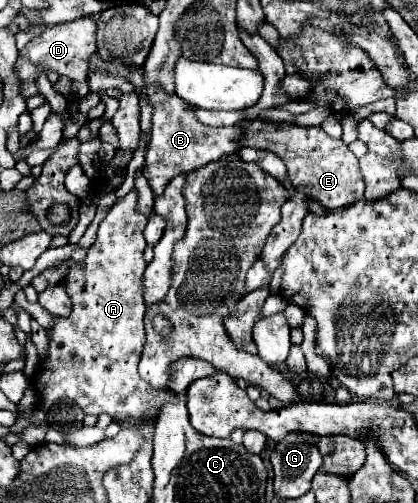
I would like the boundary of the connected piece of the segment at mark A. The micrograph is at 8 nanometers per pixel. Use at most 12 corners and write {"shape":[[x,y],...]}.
{"shape":[[136,195],[72,263],[30,377],[38,411],[74,399],[136,421],[176,397],[138,375],[146,217]]}

